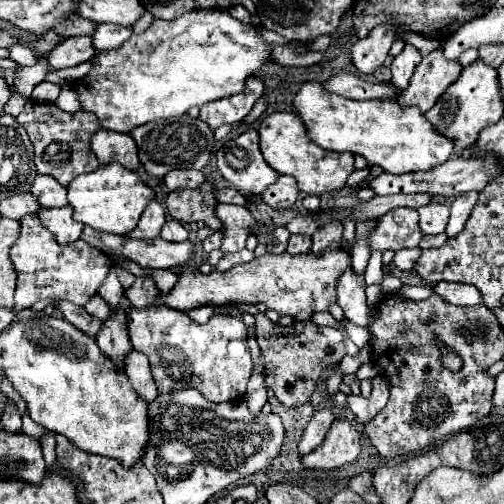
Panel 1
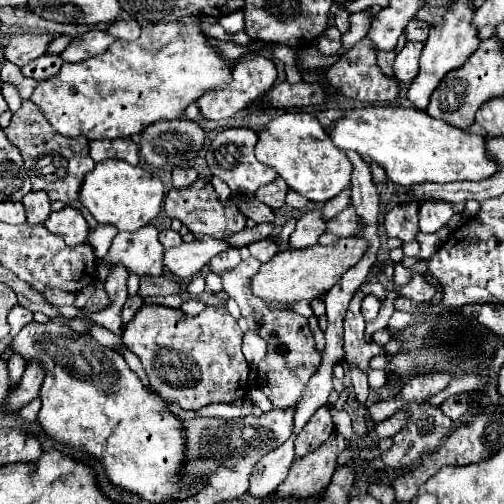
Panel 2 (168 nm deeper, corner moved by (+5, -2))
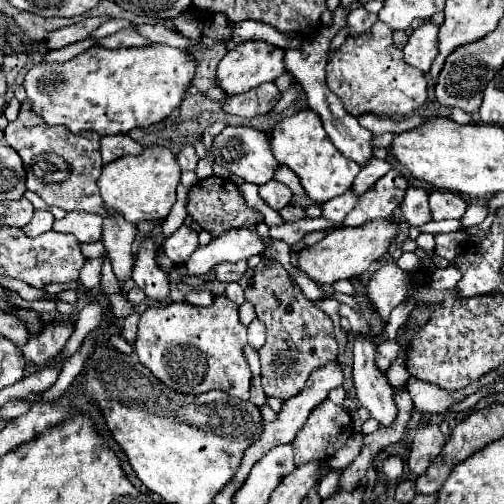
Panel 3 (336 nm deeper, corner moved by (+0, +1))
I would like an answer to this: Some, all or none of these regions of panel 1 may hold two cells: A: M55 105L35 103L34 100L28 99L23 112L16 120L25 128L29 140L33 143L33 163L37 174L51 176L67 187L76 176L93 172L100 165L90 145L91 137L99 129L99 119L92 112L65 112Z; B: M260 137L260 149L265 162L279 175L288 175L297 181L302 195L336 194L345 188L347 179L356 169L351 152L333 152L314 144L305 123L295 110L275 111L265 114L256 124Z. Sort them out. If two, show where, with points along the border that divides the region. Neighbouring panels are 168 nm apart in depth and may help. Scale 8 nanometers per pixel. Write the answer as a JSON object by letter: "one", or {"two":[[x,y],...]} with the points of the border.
{"A":"one","B":"one"}

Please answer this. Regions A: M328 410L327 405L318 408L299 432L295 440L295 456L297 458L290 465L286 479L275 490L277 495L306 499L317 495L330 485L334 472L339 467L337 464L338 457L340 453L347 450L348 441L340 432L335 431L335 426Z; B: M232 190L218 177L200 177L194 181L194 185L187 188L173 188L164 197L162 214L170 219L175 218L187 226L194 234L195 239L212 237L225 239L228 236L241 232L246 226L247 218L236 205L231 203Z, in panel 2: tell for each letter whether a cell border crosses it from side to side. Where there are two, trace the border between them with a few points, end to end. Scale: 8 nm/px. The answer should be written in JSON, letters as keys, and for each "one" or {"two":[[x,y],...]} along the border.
{"A":{"two":[[334,430],[311,451],[297,457]]},"B":{"two":[[209,179],[217,198],[221,202],[229,201]]}}

